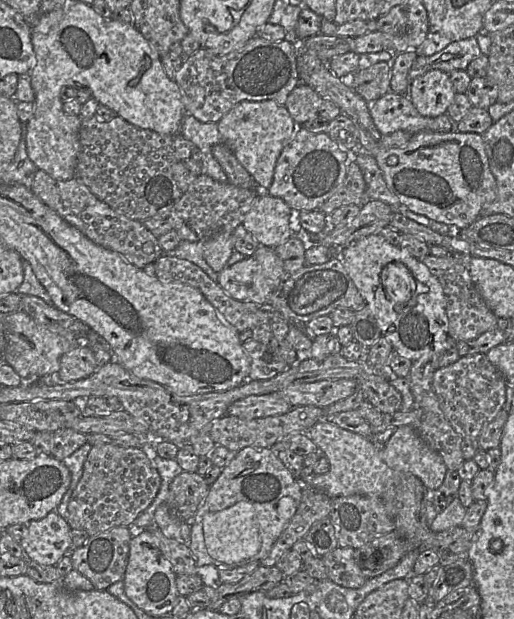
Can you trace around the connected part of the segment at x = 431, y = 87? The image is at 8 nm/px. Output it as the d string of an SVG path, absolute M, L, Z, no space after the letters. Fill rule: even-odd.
M432 69L410 82L408 97L420 115L437 117L447 113L455 93L449 74Z

